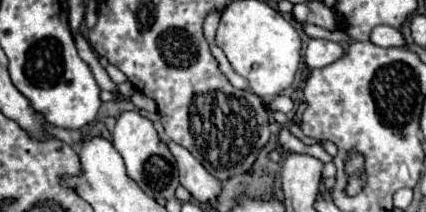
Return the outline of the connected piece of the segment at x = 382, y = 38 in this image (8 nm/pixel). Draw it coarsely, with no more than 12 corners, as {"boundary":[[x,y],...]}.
{"boundary":[[375,27],[370,40],[378,46],[401,47],[405,44],[399,30]]}

